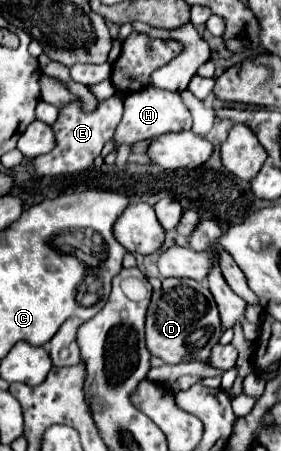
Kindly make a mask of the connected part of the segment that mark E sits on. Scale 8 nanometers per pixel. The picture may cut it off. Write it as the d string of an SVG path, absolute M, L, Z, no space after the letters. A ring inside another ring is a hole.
M111 96L103 102L97 102L93 112L83 112L83 100L75 98L59 108L57 120L51 124L55 132L55 148L49 154L37 156L31 160L31 166L37 176L73 176L95 166L95 158L101 154L103 146L113 138L115 128L123 114L123 100Z

